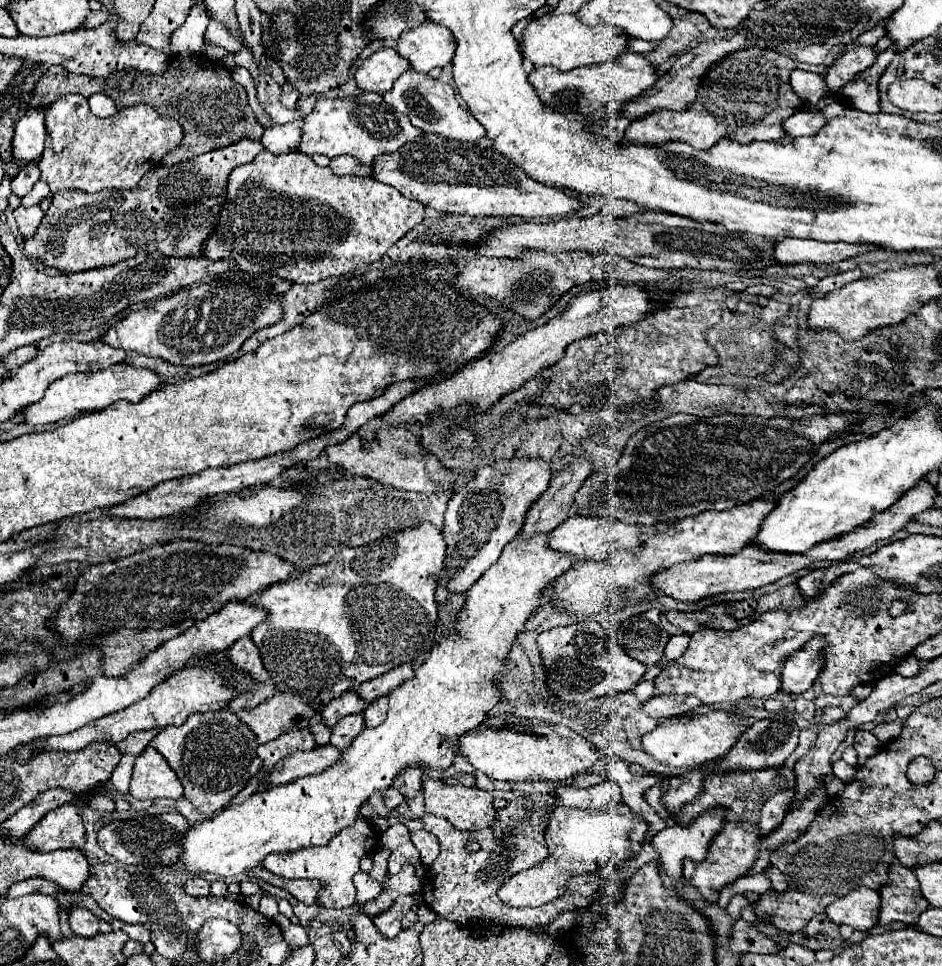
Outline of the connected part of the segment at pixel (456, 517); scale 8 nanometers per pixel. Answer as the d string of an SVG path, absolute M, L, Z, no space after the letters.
M511 459L511 461L497 461L489 467L483 467L475 473L475 477L459 489L445 511L445 527L443 527L443 537L447 541L447 555L443 561L443 569L439 573L439 587L445 587L453 593L459 591L469 591L471 585L491 567L499 561L499 555L503 547L515 539L523 527L525 515L531 509L531 505L539 499L539 495L549 487L551 471L547 463L541 459Z

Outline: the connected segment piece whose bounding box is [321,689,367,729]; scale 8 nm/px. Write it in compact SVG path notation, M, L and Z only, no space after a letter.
M353 689L343 693L343 697L335 699L335 701L329 701L323 709L321 709L321 717L323 717L323 723L333 729L337 725L337 721L345 715L351 715L351 713L361 713L363 709L367 707L367 703L359 697L355 697Z

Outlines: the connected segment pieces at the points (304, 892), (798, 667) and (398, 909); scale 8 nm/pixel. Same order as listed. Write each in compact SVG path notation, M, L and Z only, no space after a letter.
M259 869L257 877L275 885L275 887L289 891L295 899L299 899L305 905L315 905L317 897L319 897L319 889L323 889L321 881L315 881L315 879L313 881L309 881L309 879L283 879L283 877L271 875L267 869Z
M815 637L807 647L803 647L799 653L793 653L783 667L781 673L781 691L789 695L799 695L807 691L813 681L817 679L823 659L821 659L823 641Z
M411 895L399 897L391 909L383 911L379 917L373 919L375 927L377 927L377 929L381 931L381 935L387 937L387 939L397 937L397 935L401 933L401 929L403 929L401 919L403 919L403 915L405 915L413 905L415 905L415 901L411 899Z

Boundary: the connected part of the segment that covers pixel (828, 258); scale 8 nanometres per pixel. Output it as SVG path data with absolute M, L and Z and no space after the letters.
M783 239L773 247L773 261L779 265L793 263L837 263L851 257L847 243L823 243L811 239Z

